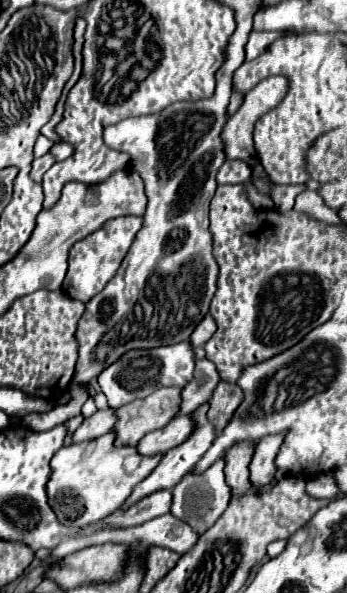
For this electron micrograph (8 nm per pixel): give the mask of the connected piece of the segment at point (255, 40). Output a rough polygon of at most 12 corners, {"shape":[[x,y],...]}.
{"shape":[[252,31],[246,43],[246,61],[256,59],[282,33]]}

